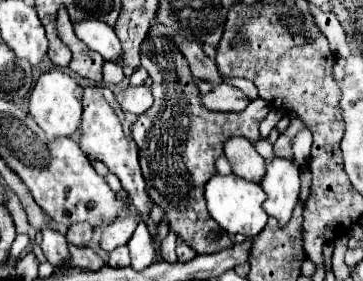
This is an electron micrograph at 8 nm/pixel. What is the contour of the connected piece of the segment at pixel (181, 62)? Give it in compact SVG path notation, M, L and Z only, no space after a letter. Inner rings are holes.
M161 23L151 25L151 29L149 29L149 33L147 33L143 45L141 45L141 67L153 79L151 91L153 91L155 103L149 111L139 115L139 119L133 123L131 131L133 131L133 139L139 147L139 161L141 161L141 169L143 169L143 177L145 177L145 183L147 183L149 197L165 209L165 217L169 219L171 229L191 249L195 249L197 253L203 253L203 255L217 253L217 251L221 251L223 229L211 219L211 215L207 211L207 205L205 205L203 189L205 189L207 181L217 173L215 161L225 155L223 145L229 137L245 137L252 144L258 139L259 125L265 115L269 113L269 103L263 101L261 97L257 97L241 113L213 113L209 109L203 109L201 93L199 93L197 81L193 79L191 71L189 71L187 59L177 49L177 45L173 41L173 31L165 25L161 25Z

